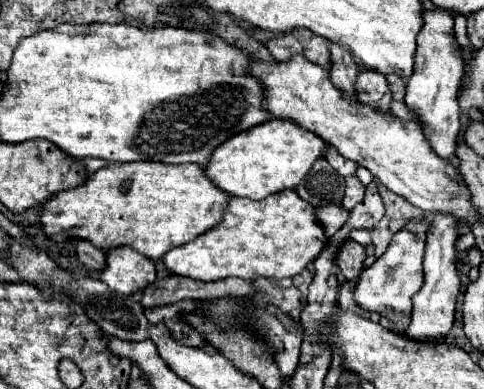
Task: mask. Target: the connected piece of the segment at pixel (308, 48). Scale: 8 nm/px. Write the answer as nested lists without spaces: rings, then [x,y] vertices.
[[[293,30],[293,32],[299,32],[303,38],[305,38],[305,44],[303,44],[303,54],[323,66],[325,70],[331,68],[331,60],[329,60],[329,40],[317,36],[317,34],[309,34],[309,30]]]

